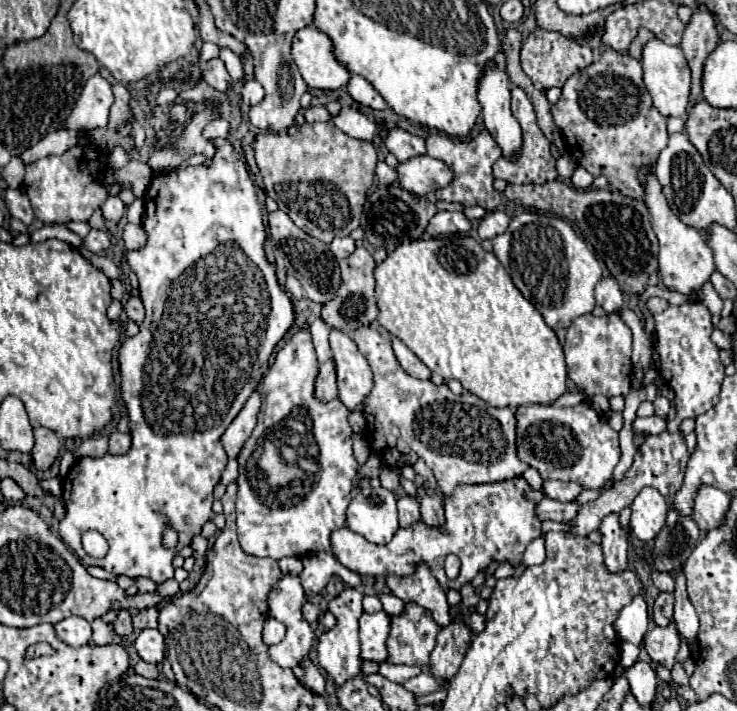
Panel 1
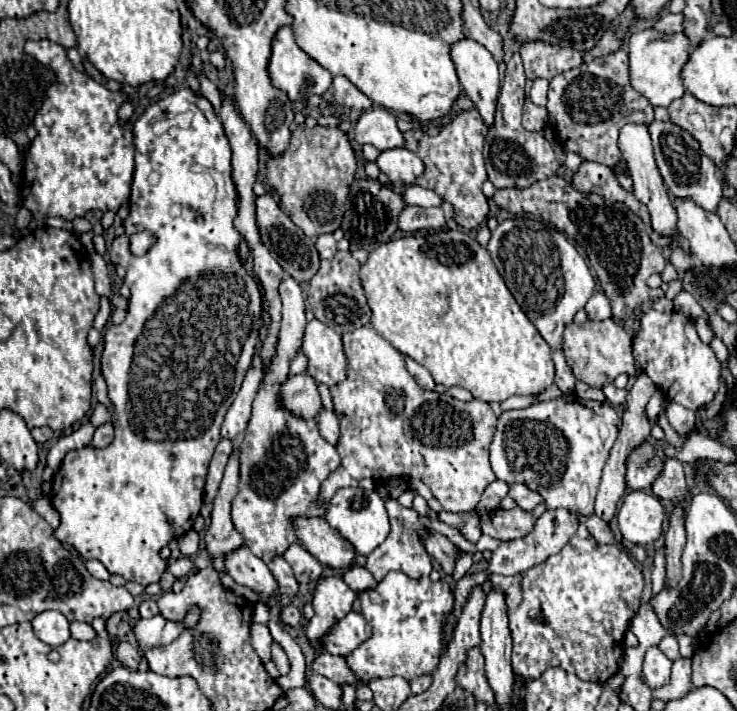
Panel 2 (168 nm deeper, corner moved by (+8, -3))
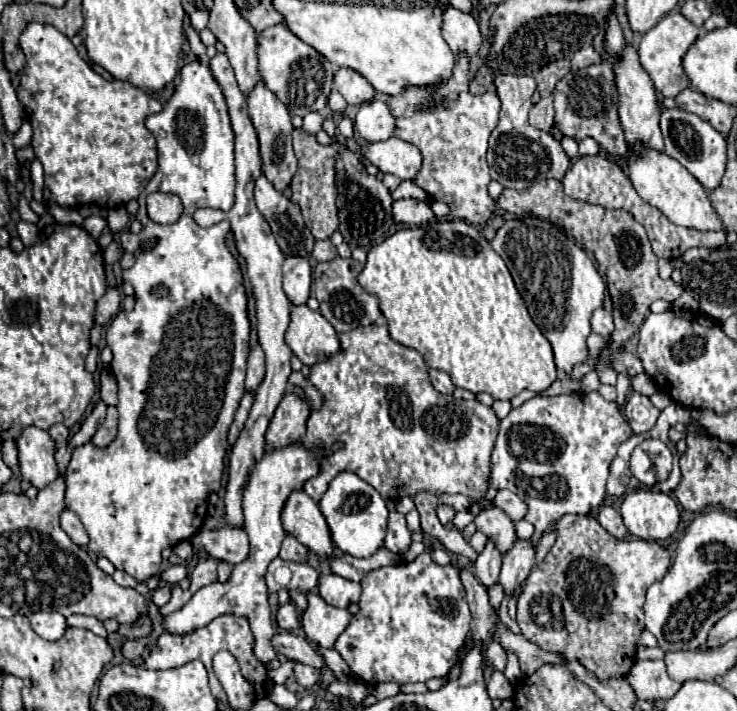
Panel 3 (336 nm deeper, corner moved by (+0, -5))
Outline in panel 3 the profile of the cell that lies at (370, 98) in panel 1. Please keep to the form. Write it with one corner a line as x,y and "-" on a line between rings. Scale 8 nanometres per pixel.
340,67
334,73
334,89
340,91
340,95
350,103
350,105
360,105
364,99
374,97
374,87
354,69

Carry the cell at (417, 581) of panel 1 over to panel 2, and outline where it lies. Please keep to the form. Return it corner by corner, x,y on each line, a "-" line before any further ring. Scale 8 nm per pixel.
388,499
388,501
386,501
386,509
388,509
388,517
390,517
392,529
390,529
386,541
384,541
382,545
378,545
378,547
366,557
364,567
372,573
372,577
374,577
376,581
382,581
390,571
402,571
402,573
406,573
408,577
412,577
412,579
416,579
416,581
418,581
420,577
428,577
428,575
430,575
432,581
438,581
440,574
438,571
432,570
432,559
428,557
424,545
422,545
422,541
420,541
420,537
418,537
420,527
424,527
424,525
428,523
428,519
426,519
426,517
420,517
414,509
402,509
396,499

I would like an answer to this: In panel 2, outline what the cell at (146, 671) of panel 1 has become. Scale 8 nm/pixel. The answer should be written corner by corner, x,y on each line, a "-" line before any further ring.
120,643
118,649
116,649
116,657
118,657
118,661
120,661
124,667
128,667
128,669
138,669
138,665
140,665
140,661
142,661
140,649
132,647
130,643

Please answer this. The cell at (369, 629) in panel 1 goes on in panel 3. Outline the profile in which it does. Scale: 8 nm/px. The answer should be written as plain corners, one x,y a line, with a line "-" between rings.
308,593
308,607
306,611
302,613
300,617
300,623
306,631
306,637
308,641
320,645
320,647
334,647
334,641
338,639
338,635
344,631
344,627
348,627
348,619
352,617
346,609
340,609
340,607
332,607
328,605
318,593

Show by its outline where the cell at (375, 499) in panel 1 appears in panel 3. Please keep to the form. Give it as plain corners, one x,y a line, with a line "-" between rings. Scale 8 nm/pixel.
352,471
338,473
330,481
322,499
318,501
318,507
328,523
332,543
340,551
350,553
354,557
370,557
374,551
378,551
378,547
382,547
384,531
388,523
386,503
380,497
380,493
370,483
360,479
356,473

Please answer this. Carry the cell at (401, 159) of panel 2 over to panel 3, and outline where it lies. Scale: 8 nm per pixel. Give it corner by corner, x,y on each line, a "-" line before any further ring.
396,137
370,143
364,155
382,173
392,173
400,179
412,179
422,167
420,151
412,143
406,143

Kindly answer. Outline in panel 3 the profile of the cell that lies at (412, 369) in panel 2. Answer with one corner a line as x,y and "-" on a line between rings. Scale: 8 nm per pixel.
430,369
430,381
432,385
436,387
436,391
444,393
444,395
452,395
454,393
454,383
450,381
450,375
444,373
444,371
436,371
436,369

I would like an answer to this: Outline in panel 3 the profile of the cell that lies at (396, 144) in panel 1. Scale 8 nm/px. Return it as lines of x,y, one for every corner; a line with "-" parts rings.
372,99
360,105
354,123
360,137
364,137
368,143
390,139
396,129
392,113
388,111
388,105
380,99

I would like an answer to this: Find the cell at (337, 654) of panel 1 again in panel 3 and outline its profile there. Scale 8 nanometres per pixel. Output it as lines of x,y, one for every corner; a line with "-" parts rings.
334,573
320,577
318,591
320,591
320,597
326,603
332,603
334,607
348,607
350,603
358,603
360,599
360,583
348,581

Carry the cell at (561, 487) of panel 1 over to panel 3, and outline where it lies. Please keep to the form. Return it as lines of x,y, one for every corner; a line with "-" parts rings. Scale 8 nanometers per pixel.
500,489
500,491
496,493
494,505
496,505
498,509
502,509
512,521
520,521
520,519
524,517
524,511
526,511
524,501
522,501
516,493
512,493
512,491
508,491
508,489

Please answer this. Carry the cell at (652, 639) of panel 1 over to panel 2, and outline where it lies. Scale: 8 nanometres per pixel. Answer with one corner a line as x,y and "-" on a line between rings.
650,647
644,655
644,679
652,689
658,689
662,685
668,683
670,679
670,667
672,661
658,649
658,647

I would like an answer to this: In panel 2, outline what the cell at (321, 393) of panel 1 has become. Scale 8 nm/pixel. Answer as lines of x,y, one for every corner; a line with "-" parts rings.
310,373
292,375
282,389
282,405
298,417
316,417
322,411
318,381

